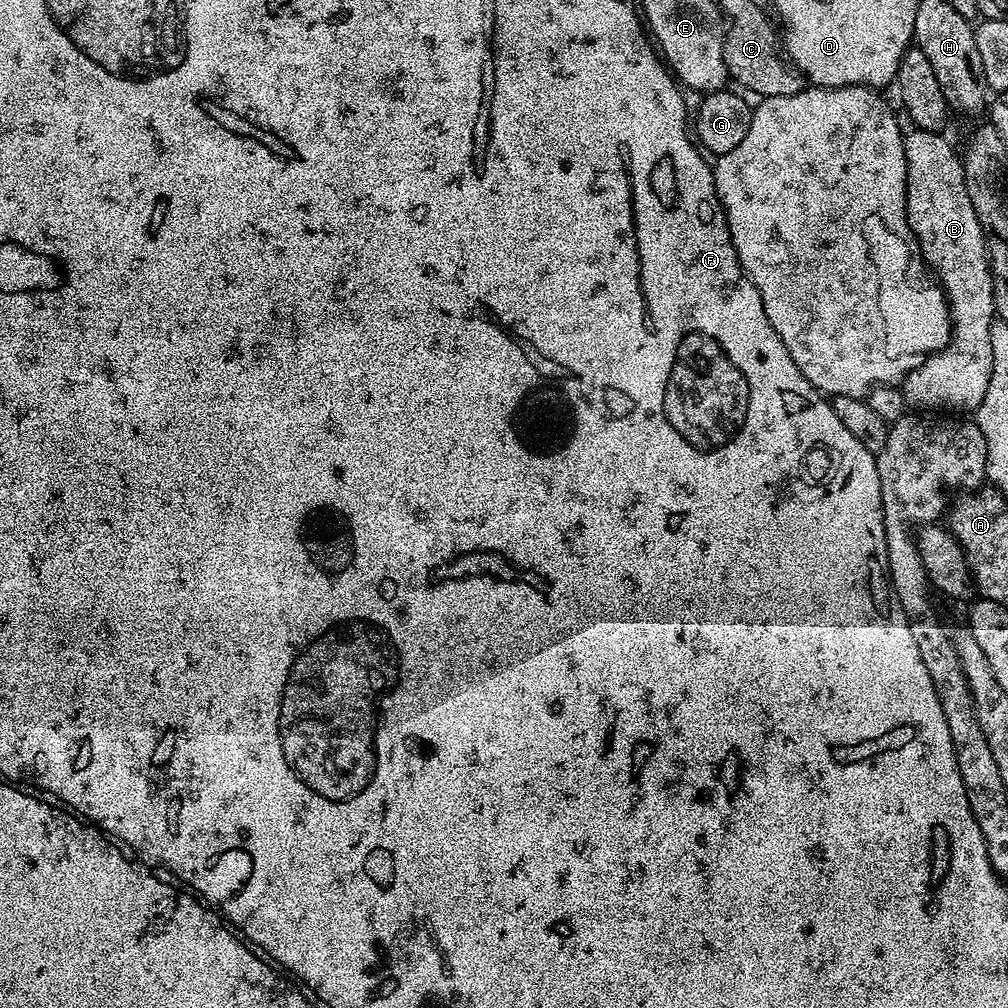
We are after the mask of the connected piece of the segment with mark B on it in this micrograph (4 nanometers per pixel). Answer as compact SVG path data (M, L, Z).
M916 132L905 136L904 153L906 154L906 186L908 187L908 197L906 198L906 210L908 211L908 221L912 227L912 232L916 235L916 240L920 244L920 252L924 255L927 267L934 273L939 285L944 289L944 297L948 299L948 309L952 315L952 337L950 342L940 352L935 352L932 356L927 356L922 363L910 375L904 377L902 381L902 391L904 393L905 405L914 407L916 410L927 410L932 414L972 414L977 406L986 398L986 386L990 386L990 374L994 370L994 350L990 346L990 330L997 319L996 307L994 306L994 286L992 285L992 271L988 265L988 242L984 239L984 231L978 222L978 214L974 214L974 202L970 202L970 194L966 190L966 178L964 177L964 161L961 153L952 149L950 141L940 132Z

